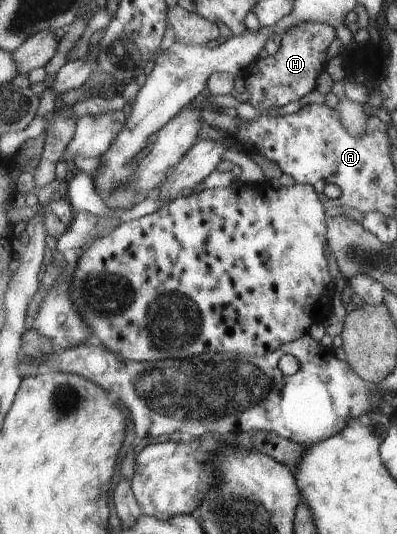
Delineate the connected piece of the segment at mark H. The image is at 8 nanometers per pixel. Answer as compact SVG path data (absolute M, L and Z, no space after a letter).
M304 21L290 27L283 33L280 46L274 55L258 57L245 69L242 78L244 89L248 91L247 102L254 109L268 110L296 101L314 89L316 78L319 77L318 73L325 69L324 53L332 39L334 39L334 31L328 23Z

